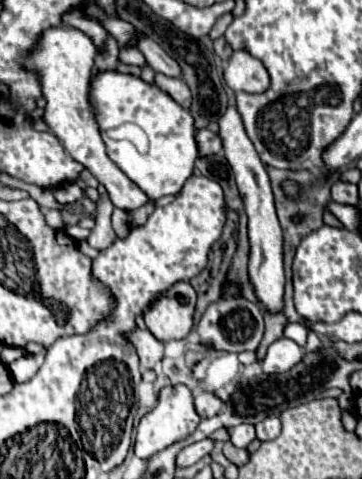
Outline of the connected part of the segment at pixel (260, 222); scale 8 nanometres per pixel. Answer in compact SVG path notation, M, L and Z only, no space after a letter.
M228 107L224 115L218 119L220 125L220 139L224 141L224 155L236 175L236 183L244 201L244 209L248 215L248 237L250 237L250 281L254 283L256 295L264 309L276 313L284 307L284 267L282 267L282 231L278 225L276 209L274 209L274 195L270 187L270 179L266 167L262 165L254 145L250 143L240 113L236 107Z

